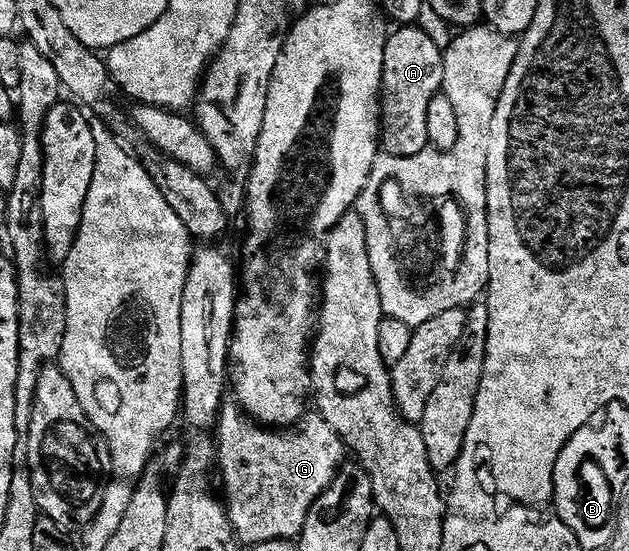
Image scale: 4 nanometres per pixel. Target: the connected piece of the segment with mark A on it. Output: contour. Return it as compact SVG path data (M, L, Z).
M398 27L387 36L384 47L384 71L382 72L382 95L380 98L380 149L386 157L409 159L426 153L428 139L428 105L443 92L445 59L444 49L438 46L422 27Z

